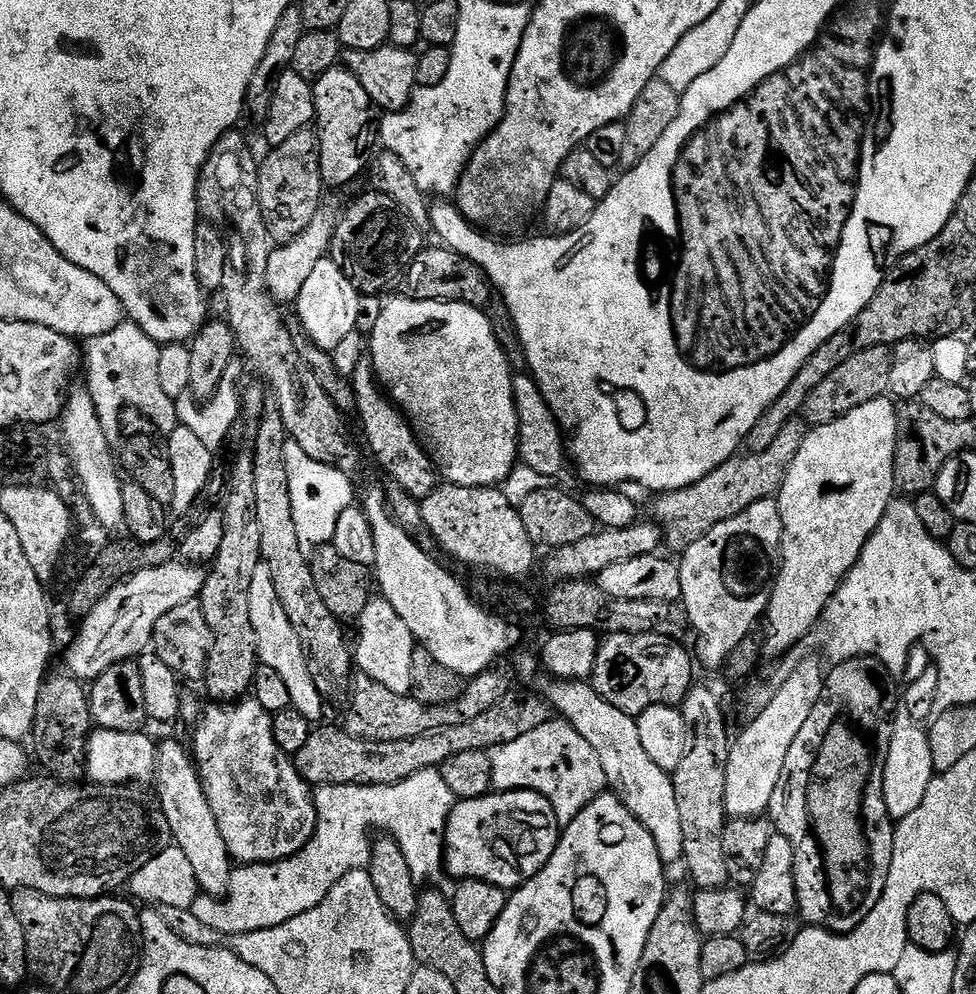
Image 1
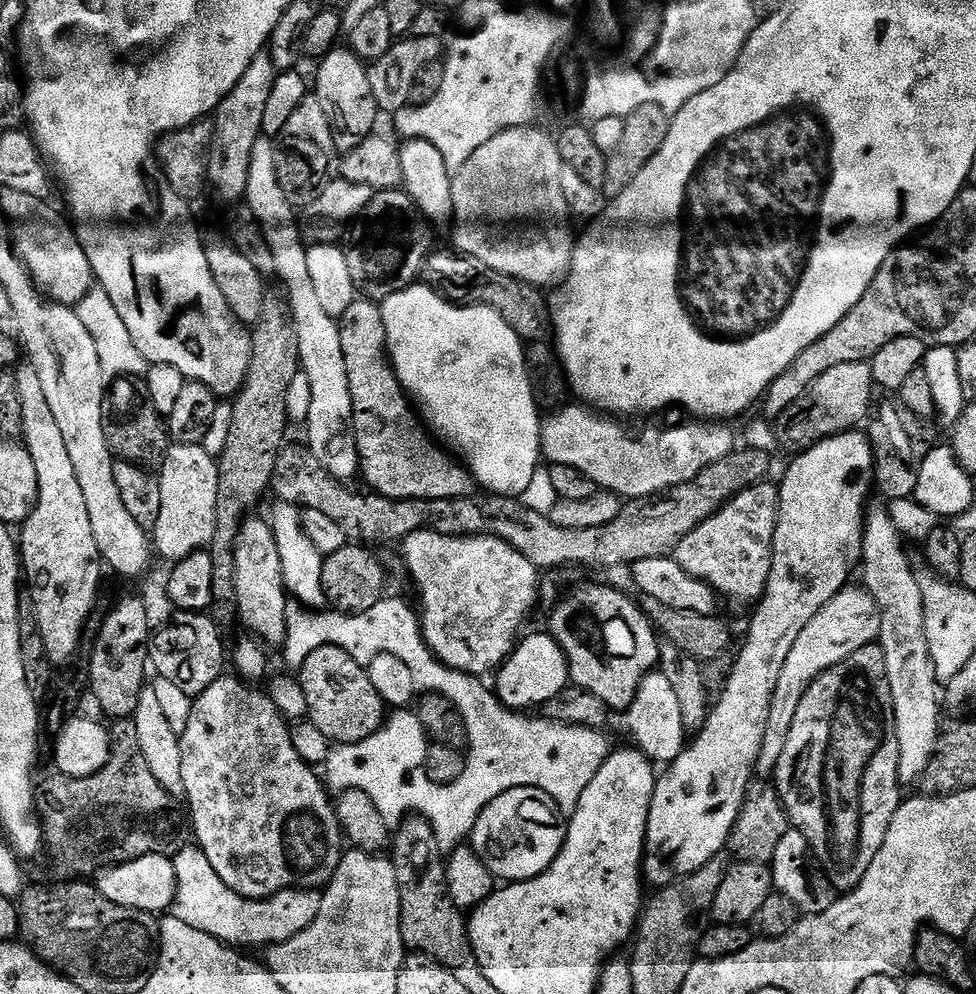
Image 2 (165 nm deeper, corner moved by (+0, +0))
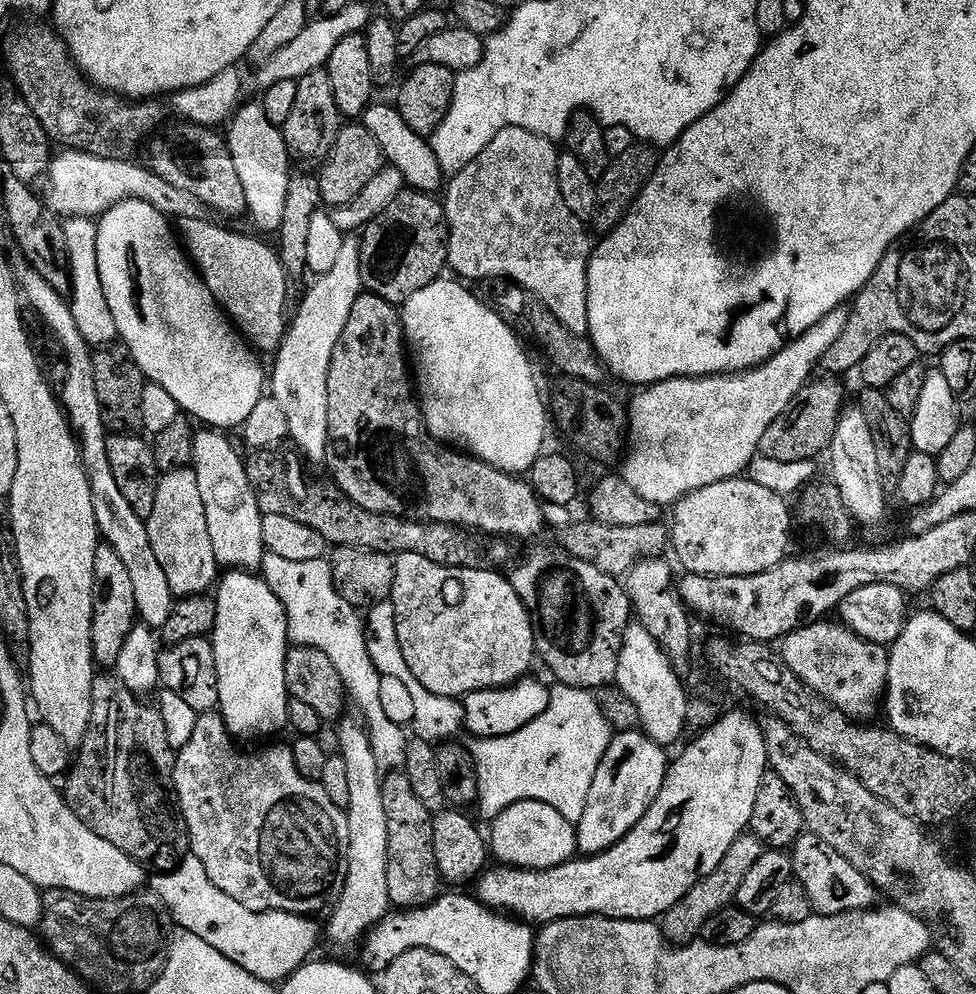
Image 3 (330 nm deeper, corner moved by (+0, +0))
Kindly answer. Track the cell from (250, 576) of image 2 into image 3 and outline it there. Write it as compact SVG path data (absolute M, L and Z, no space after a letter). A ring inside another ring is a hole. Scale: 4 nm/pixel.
M200 430L196 432L194 438L194 454L192 455L191 467L196 473L198 478L198 490L202 493L202 506L206 506L206 530L210 534L210 542L214 542L214 554L216 555L216 563L221 569L224 570L256 570L263 565L264 557L266 555L266 549L263 542L263 518L264 513L260 511L258 506L258 498L254 494L254 490L250 486L248 481L248 470L246 467L245 457L239 456L236 453L236 448L227 440L225 433L220 430Z

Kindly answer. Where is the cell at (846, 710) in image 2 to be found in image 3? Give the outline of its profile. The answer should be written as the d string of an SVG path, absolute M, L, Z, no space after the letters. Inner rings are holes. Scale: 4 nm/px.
M832 618L819 620L816 624L807 624L798 630L794 630L782 641L782 659L790 670L804 685L822 699L827 700L842 714L856 722L868 722L875 712L888 687L888 654L889 649L882 644L875 644L848 628L843 622L837 622Z

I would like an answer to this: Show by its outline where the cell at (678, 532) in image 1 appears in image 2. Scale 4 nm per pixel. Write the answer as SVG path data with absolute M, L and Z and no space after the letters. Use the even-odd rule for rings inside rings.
M737 450L724 458L722 462L710 466L692 483L680 484L663 498L648 498L635 506L628 506L632 508L625 507L612 524L607 524L605 528L591 528L590 530L566 530L554 526L551 515L544 513L543 516L542 513L527 508L523 504L525 502L523 499L511 496L473 494L457 500L391 500L389 496L379 494L368 494L372 496L364 497L360 492L351 492L347 483L335 480L325 468L321 467L295 468L294 465L285 463L278 472L278 488L280 484L280 492L286 498L287 503L321 511L337 523L345 537L356 542L363 542L368 546L375 545L375 540L381 540L384 544L392 544L395 540L396 543L403 542L410 534L427 530L443 536L493 536L514 546L514 550L518 550L522 558L526 558L537 570L564 568L567 564L577 564L580 568L612 568L615 564L626 563L627 565L629 562L635 562L646 556L650 558L671 557L679 544L698 525L719 512L740 492L753 488L755 484L761 483L767 477L764 475L768 472L768 459L769 457L763 452Z

